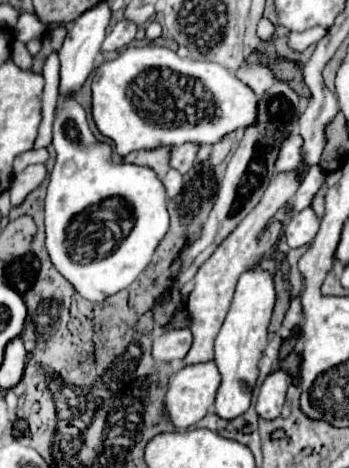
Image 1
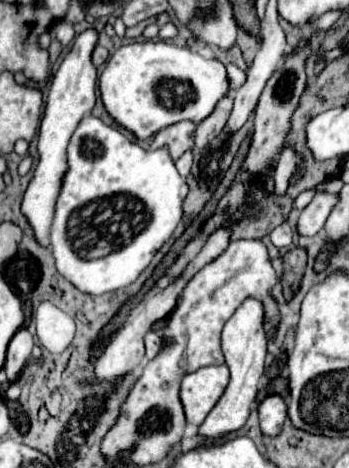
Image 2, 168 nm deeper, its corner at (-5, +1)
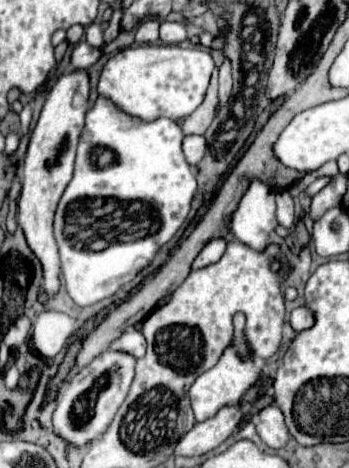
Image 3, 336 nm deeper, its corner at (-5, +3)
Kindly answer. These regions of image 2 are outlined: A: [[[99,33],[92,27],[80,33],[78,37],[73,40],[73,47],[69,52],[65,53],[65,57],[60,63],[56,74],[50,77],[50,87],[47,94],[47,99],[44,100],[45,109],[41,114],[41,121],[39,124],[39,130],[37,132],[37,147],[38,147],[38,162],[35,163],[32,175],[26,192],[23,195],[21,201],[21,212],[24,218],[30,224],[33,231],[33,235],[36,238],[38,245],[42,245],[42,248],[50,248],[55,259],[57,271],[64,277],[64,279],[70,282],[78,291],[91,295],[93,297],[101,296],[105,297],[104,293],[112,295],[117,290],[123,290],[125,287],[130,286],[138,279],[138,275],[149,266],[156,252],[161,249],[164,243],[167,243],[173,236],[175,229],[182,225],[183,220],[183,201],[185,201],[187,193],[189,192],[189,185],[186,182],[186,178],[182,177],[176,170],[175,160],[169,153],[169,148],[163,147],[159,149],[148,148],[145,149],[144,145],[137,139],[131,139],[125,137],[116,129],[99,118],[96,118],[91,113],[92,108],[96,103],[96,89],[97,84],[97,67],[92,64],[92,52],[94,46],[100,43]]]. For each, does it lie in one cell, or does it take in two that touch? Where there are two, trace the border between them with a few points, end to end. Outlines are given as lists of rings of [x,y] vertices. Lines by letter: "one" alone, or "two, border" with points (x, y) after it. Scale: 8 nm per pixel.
A: two, border (91, 113), (78, 122), (67, 144), (68, 168), (62, 177), (54, 206), (50, 248)

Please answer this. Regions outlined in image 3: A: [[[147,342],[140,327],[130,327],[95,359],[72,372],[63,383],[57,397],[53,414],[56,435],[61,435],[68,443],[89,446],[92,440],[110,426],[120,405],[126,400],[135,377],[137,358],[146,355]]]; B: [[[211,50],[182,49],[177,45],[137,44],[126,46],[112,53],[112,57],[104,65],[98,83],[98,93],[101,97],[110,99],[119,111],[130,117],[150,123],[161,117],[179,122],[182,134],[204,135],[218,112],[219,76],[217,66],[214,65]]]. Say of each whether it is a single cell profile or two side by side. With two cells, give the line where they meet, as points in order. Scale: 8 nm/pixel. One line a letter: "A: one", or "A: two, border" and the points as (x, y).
A: two, border (110, 348), (123, 350), (137, 357)
B: two, border (216, 71), (210, 76), (202, 102), (188, 116), (178, 121)

